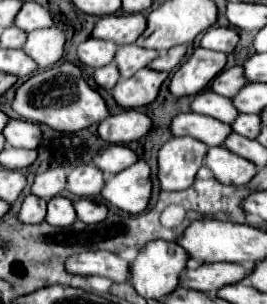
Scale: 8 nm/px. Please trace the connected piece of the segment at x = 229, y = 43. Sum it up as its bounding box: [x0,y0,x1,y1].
[202,27,240,53]

